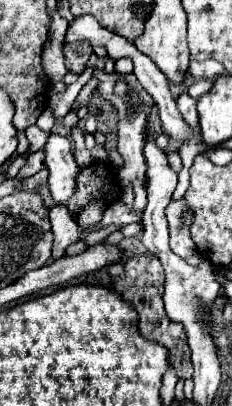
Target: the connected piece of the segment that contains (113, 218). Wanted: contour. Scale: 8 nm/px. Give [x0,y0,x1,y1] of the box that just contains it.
[99,200,135,228]

